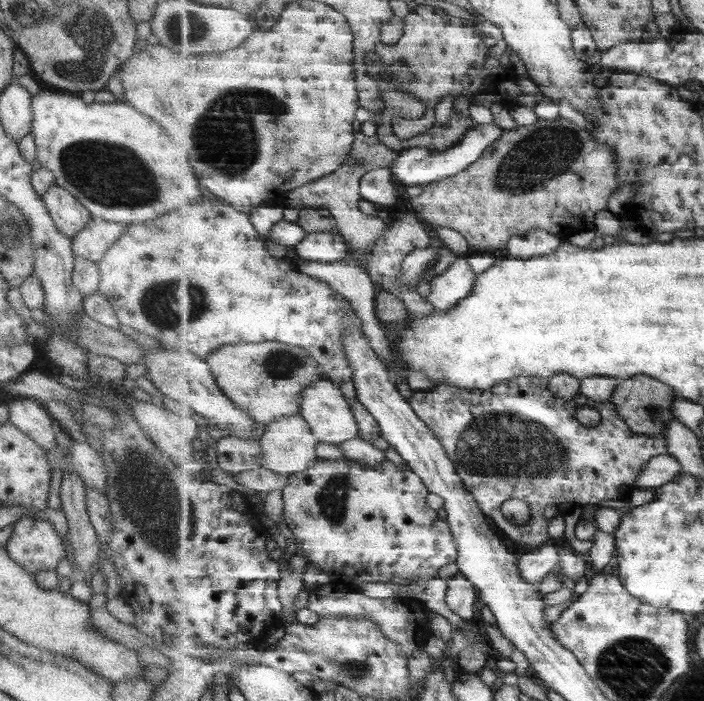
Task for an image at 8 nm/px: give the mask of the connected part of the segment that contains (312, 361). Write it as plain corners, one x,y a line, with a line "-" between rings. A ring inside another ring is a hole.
266,341
258,344
242,343
224,345
212,353
207,361
212,367
217,382
222,390
244,411
258,423
272,424
290,415
300,416
305,388
321,381
320,363
301,346
294,346
278,341

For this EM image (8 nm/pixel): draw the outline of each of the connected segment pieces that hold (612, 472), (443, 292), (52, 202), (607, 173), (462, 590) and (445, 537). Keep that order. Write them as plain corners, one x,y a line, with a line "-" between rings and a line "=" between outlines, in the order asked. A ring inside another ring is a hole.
540,376
507,380
492,390
462,390
443,382
434,389
414,392
411,403
451,453
469,491
475,494
484,512
495,521
512,545
518,542
528,550
551,543
550,525
553,520
570,513
576,506
598,505
606,500
630,500
641,472
647,469
653,458
669,454
666,438
652,438
632,431
613,401
598,402
584,394
576,400
564,400
551,391
550,381
-
582,406
592,406
602,412
602,424
595,427
582,424
578,420
578,408
-
513,498
532,505
533,519
530,524
519,526
508,522
503,506
=
462,257
444,274
433,278
430,282
433,287
432,293
427,297
428,302
431,302
438,311
448,312
460,301
463,302
472,296
472,292
476,290
478,275
468,264
468,259
=
54,184
42,200
57,230
69,237
75,237
92,219
89,210
64,188
=
540,119
533,125
525,124
521,127
518,126
514,130
506,131
502,138
494,141
494,144
488,147
488,150
484,152
482,158
474,166
470,166
468,170
460,172
458,176
426,185
424,194
411,198
411,204
415,209
414,214
419,216
428,225
435,228
446,227
454,229
468,240
470,247
473,249
490,250
492,248
492,250
506,250
515,236
525,235
530,230
546,230
552,234
558,234
560,238
568,236
568,234
576,234
578,230
596,231
596,214
602,212
602,210
609,210
611,199
615,197
615,193
621,188
620,178
618,178
619,172
620,167
616,160
615,148
608,143
600,142
592,131
578,127
576,122
572,122
569,119
=
458,575
449,579
448,606
466,620
476,616
479,590
468,578
=
321,458
314,468
289,477
284,490
284,518
304,556
326,573
334,570
346,576
364,578
366,582
432,580
440,576
444,566
457,562
459,542
449,522
440,518
437,510
429,505
430,493
424,479
408,465
400,468
394,462
385,460
377,468
371,468
351,459
-
340,508
344,508
344,518
338,516

